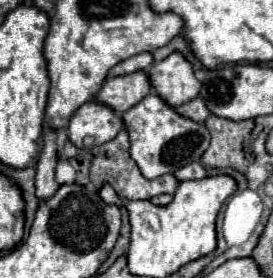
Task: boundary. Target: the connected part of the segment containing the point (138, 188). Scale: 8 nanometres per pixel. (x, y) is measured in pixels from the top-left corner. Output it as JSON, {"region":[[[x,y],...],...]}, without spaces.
{"region":[[[126,130],[118,132],[118,136],[114,140],[96,148],[96,154],[94,154],[92,164],[90,164],[90,180],[96,186],[96,190],[102,188],[102,182],[106,182],[126,200],[150,200],[158,194],[174,194],[176,192],[178,180],[172,174],[164,174],[162,178],[156,178],[156,180],[142,178],[136,162],[130,158],[128,148],[130,148],[130,140],[128,140]]]}

